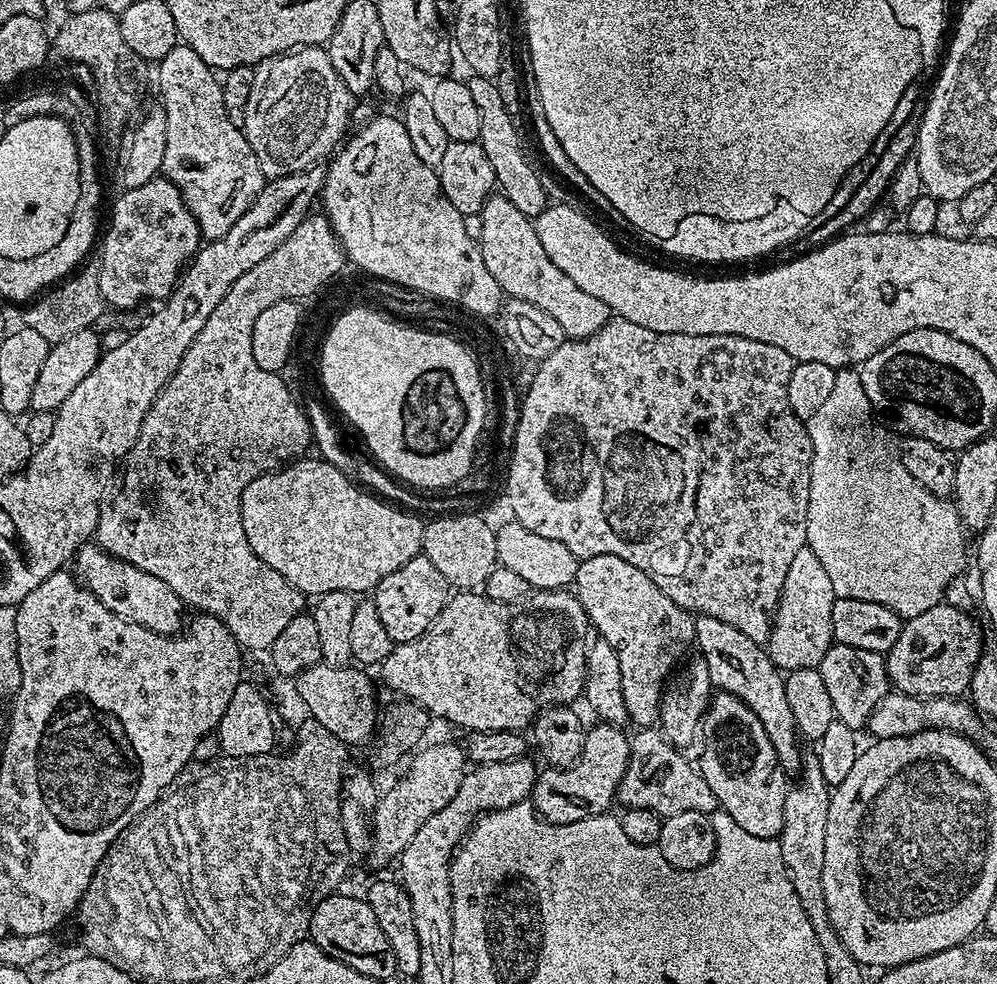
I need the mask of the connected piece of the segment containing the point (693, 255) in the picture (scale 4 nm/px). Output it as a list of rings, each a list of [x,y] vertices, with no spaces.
[[[776,200],[772,208],[764,208],[761,216],[744,216],[744,220],[728,220],[728,216],[719,216],[716,212],[684,212],[684,216],[676,216],[676,224],[672,224],[672,232],[668,236],[657,236],[653,243],[662,251],[696,262],[740,262],[764,256],[790,242],[799,241],[801,234],[810,226],[810,219],[815,212],[800,212],[796,204],[788,204],[788,200]]]

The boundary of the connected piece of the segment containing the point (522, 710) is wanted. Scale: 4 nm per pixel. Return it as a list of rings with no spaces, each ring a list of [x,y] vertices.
[[[541,588],[525,595],[519,600],[512,602],[498,602],[491,600],[486,595],[476,590],[460,590],[449,595],[448,605],[434,618],[434,622],[422,635],[414,638],[405,644],[396,644],[392,653],[378,665],[380,672],[379,683],[385,684],[388,688],[393,688],[396,692],[401,692],[405,701],[420,705],[427,710],[429,717],[440,720],[449,720],[452,724],[457,724],[460,728],[466,728],[469,733],[478,731],[512,731],[520,732],[527,729],[532,721],[536,719],[538,713],[543,708],[554,708],[557,706],[572,706],[579,701],[584,694],[584,680],[588,676],[588,650],[590,647],[590,625],[588,614],[582,602],[571,591],[563,588]]]

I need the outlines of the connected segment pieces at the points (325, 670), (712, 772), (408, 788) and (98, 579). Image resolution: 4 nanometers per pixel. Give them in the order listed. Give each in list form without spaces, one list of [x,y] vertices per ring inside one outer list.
[[[321,662],[295,677],[296,688],[298,693],[302,694],[303,701],[309,706],[311,719],[322,722],[322,726],[326,726],[326,730],[330,730],[330,734],[334,734],[348,746],[360,744],[363,740],[371,741],[378,728],[378,708],[376,712],[377,685],[374,683],[374,680],[374,685],[372,685],[371,678],[364,672],[367,671],[361,670],[356,666],[335,668],[334,666]]]
[[[717,691],[704,712],[702,740],[703,736],[704,749],[700,752],[698,767],[706,778],[706,786],[714,790],[714,798],[723,815],[734,818],[734,822],[738,822],[742,830],[754,834],[754,838],[777,839],[782,830],[782,814],[786,806],[790,780],[778,762],[778,754],[774,754],[774,742],[770,742],[762,722],[758,722],[758,714],[754,714],[754,710],[746,706],[746,702],[734,698],[734,694]]]
[[[459,743],[432,744],[429,748],[423,748],[411,757],[412,769],[388,793],[385,791],[379,797],[372,814],[371,835],[374,839],[370,848],[384,860],[391,856],[392,859],[399,858],[402,850],[410,846],[414,834],[418,834],[422,822],[426,822],[426,818],[434,818],[434,814],[438,814],[438,810],[442,810],[442,806],[446,806],[446,802],[450,802],[450,798],[458,794],[458,786],[462,786],[466,755]]]
[[[95,542],[78,549],[75,564],[75,571],[84,587],[92,591],[106,610],[118,614],[118,618],[126,618],[126,622],[146,626],[146,630],[154,630],[163,636],[175,636],[185,627],[186,605],[174,590],[170,590],[170,586],[166,586],[166,582],[162,582],[162,578],[154,578],[154,574],[146,574],[146,570],[138,570],[138,566],[130,562],[114,558]]]

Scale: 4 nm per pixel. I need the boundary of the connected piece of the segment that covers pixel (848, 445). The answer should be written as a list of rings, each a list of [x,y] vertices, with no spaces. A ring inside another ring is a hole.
[[[841,368],[826,403],[807,420],[812,443],[810,466],[810,510],[806,514],[807,548],[818,554],[818,562],[834,585],[837,598],[858,598],[890,606],[907,618],[926,614],[930,606],[945,599],[944,591],[964,568],[966,529],[951,499],[935,496],[902,466],[899,451],[888,441],[890,432],[878,422],[862,390],[859,371]]]

